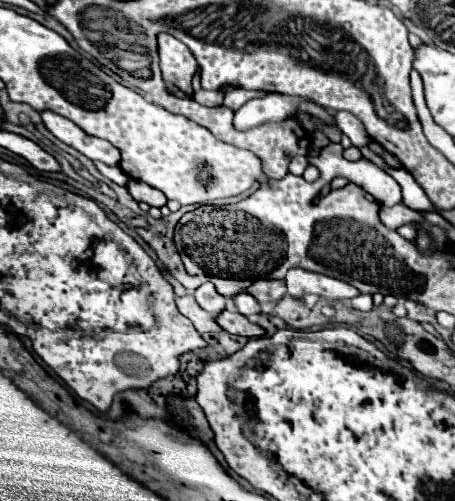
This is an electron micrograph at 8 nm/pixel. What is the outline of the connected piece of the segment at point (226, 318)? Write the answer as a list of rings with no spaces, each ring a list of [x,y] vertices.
[[[220,311],[220,315],[216,315],[216,323],[232,333],[232,335],[242,335],[242,337],[262,337],[264,335],[264,329],[250,323],[244,315],[240,313],[232,313],[232,311]]]

